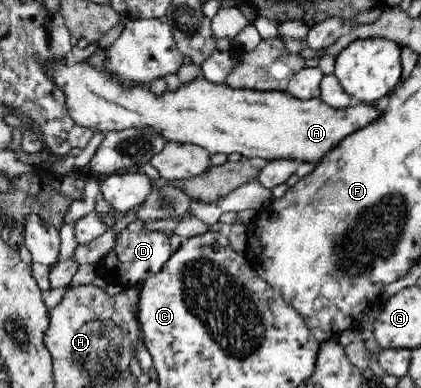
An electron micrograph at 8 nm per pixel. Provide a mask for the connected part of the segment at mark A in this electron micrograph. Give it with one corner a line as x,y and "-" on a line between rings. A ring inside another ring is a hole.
66,58
49,60
47,69
49,69
47,75
65,93
69,115
79,127
103,134
107,131
123,131
129,128
148,128
161,134
168,142
195,144
207,150
210,155
237,153
256,161
293,160
300,163
313,163
316,166
323,160
323,156
339,145
339,142
357,130
370,126
373,121
382,118
383,115
383,111
373,104
360,102
356,106
335,109
320,98
299,100
288,91
235,89
225,83
209,82
203,76
187,84
181,84
174,91
166,90
162,95
155,95
149,91
150,84
124,86
105,72
103,67
92,67
86,60
77,62
75,65
67,63

